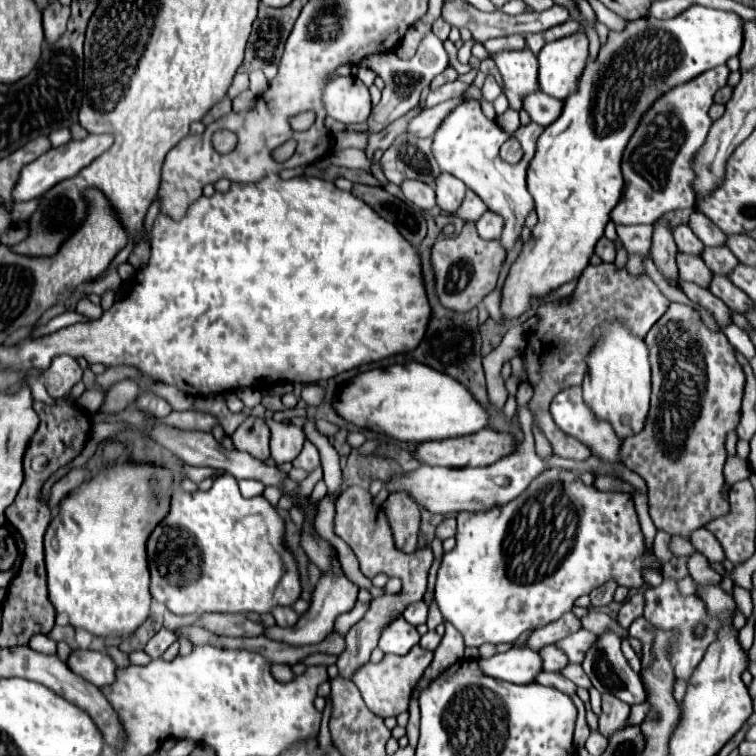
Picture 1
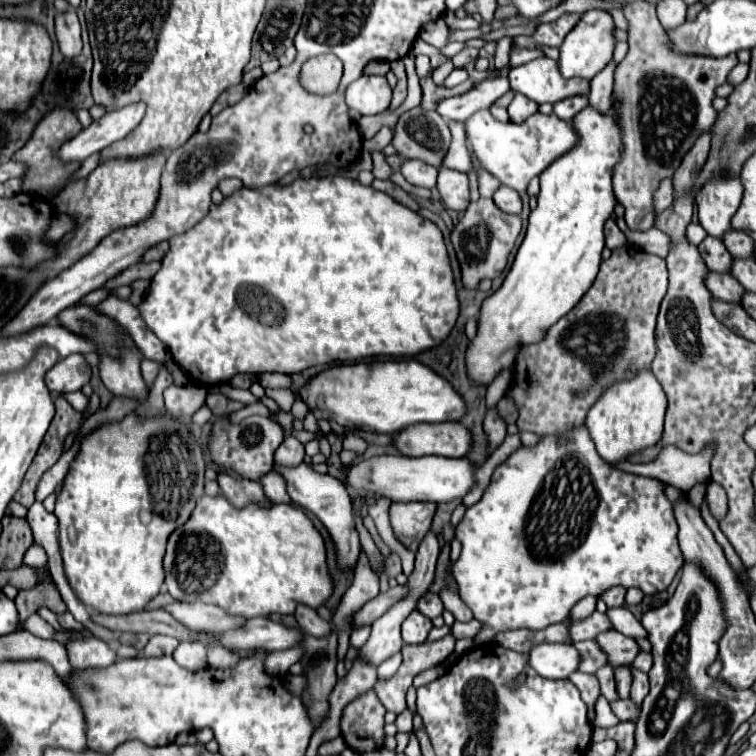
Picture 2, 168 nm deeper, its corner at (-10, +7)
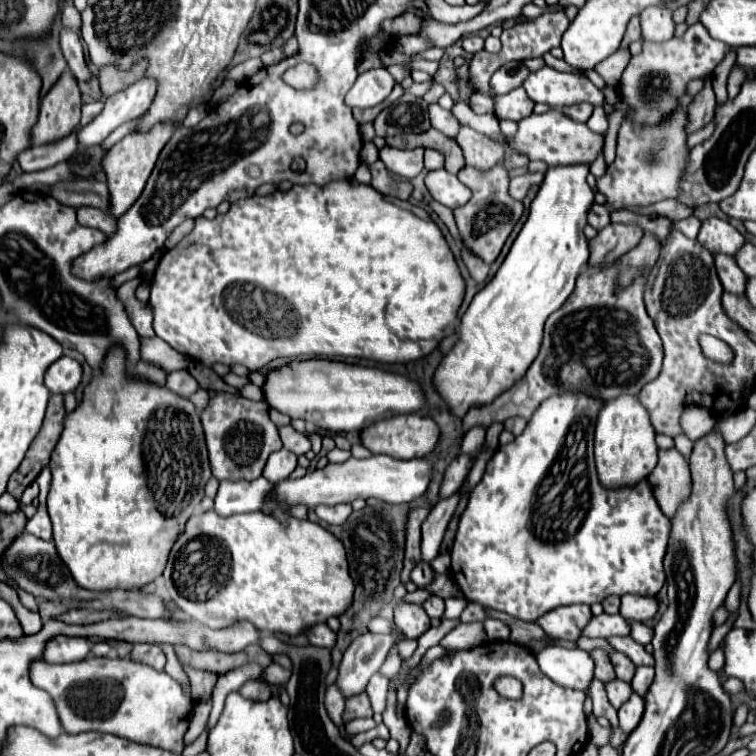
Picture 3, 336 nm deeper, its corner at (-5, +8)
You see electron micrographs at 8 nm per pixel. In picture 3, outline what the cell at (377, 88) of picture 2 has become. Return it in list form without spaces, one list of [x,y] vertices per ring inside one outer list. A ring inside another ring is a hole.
[[[386,68],[362,72],[352,90],[346,94],[346,104],[350,108],[372,108],[392,92],[394,84],[396,80],[390,76]]]

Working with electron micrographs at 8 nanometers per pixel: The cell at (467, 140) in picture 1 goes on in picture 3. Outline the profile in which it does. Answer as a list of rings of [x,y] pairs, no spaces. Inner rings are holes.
[[[548,110],[546,114],[532,114],[526,120],[518,122],[518,132],[508,138],[508,144],[522,154],[528,154],[530,160],[544,160],[546,164],[566,166],[566,164],[592,164],[604,148],[604,136],[590,132],[586,124],[566,118],[560,110]]]

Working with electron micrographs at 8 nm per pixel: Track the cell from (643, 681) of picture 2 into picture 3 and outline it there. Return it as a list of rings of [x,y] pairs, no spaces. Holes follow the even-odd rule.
[[[632,694],[632,698],[618,710],[620,730],[630,734],[636,728],[636,724],[642,720],[642,714],[644,714],[644,700],[638,694]]]

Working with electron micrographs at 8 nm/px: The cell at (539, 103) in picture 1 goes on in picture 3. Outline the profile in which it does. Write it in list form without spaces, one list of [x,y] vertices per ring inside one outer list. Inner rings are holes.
[[[586,102],[568,106],[568,108],[562,108],[562,112],[564,112],[566,116],[570,116],[572,120],[576,120],[576,122],[586,122],[586,120],[590,118],[592,110],[594,110],[594,106],[592,106],[592,104],[586,104]]]

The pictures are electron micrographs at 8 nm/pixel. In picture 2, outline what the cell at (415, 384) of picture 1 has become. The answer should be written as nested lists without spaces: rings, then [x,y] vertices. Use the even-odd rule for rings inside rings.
[[[415,359],[379,361],[369,365],[355,363],[327,369],[303,387],[301,399],[317,419],[331,419],[343,427],[371,433],[399,433],[409,425],[461,421],[467,415],[465,399],[455,387]]]

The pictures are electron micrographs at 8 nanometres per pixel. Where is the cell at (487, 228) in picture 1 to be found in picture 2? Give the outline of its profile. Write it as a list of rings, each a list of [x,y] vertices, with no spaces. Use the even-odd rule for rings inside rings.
[[[499,187],[493,195],[493,201],[503,213],[509,213],[509,215],[519,215],[521,213],[521,197],[515,195],[513,189]]]

